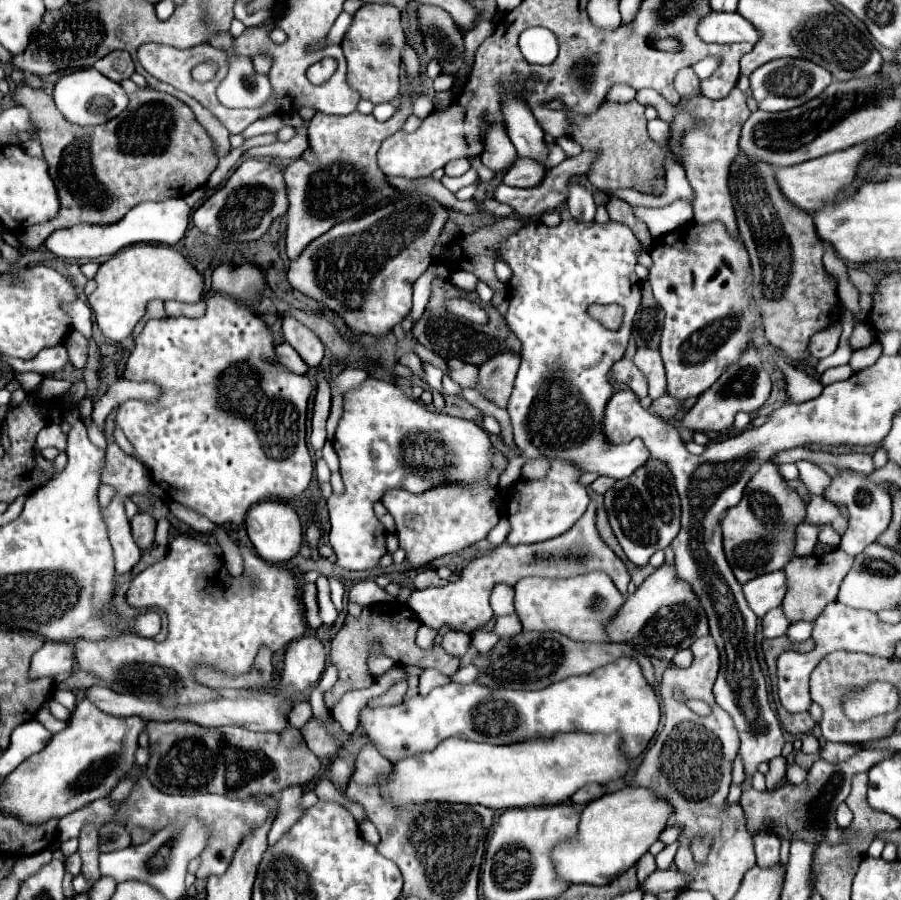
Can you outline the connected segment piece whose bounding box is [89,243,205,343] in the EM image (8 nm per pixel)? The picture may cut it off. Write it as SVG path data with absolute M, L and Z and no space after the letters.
M131 245L115 253L101 263L97 275L97 291L89 295L89 305L95 313L101 333L109 341L123 341L133 333L133 327L145 315L145 307L151 299L175 299L183 303L201 301L205 279L203 275L173 247L167 245Z

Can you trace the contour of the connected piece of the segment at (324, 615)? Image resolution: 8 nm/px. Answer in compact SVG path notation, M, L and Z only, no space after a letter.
M319 577L317 579L317 599L319 599L319 615L323 619L325 625L333 625L337 619L337 611L335 605L331 601L331 589L329 589L329 581L327 577Z

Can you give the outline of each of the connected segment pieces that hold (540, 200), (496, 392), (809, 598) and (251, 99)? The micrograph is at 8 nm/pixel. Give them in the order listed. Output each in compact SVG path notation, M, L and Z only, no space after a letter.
M581 151L577 157L571 157L571 159L565 159L561 165L557 165L555 169L547 171L545 179L541 185L537 185L535 189L515 189L515 187L507 187L507 185L499 185L497 191L495 191L495 199L497 201L503 201L507 205L511 205L515 209L515 213L523 219L539 219L545 211L553 211L557 209L561 203L565 203L567 199L567 181L573 177L573 175L583 175L595 161L597 153L591 153L591 151Z
M499 353L487 363L479 365L479 391L489 401L497 403L499 407L505 407L513 391L519 363L521 359L513 353Z
M831 549L829 553L823 555L807 555L807 557L793 557L787 565L785 565L785 573L787 573L787 597L783 599L783 611L787 613L787 619L791 623L795 621L815 621L819 617L819 613L837 599L839 593L839 585L845 579L845 575L849 573L853 565L853 557L847 555L843 549Z
M231 53L231 67L227 77L217 87L217 97L227 107L257 109L271 97L271 83L267 75L253 69L249 57Z

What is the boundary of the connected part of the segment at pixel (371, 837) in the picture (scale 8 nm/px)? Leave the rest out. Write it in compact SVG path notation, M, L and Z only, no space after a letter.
M363 819L359 821L359 831L361 831L361 837L371 843L371 845L377 845L379 843L379 833L375 829L375 825L369 821L369 819Z

